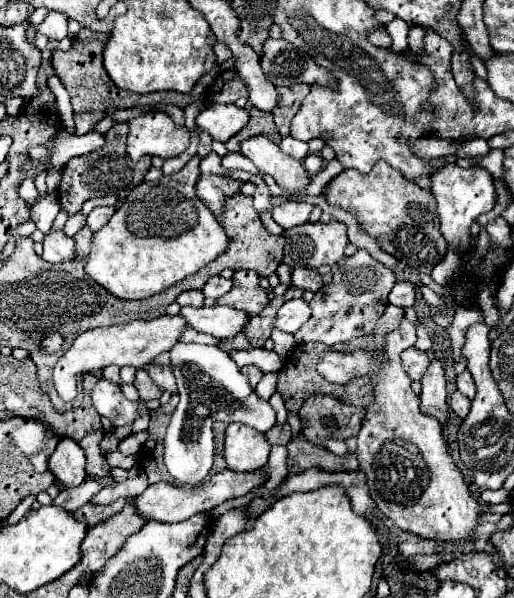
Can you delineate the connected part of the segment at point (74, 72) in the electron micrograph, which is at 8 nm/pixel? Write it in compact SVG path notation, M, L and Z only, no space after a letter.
M83 27L77 37L73 39L73 45L69 51L53 51L53 59L51 59L51 65L53 69L57 71L61 83L65 85L67 93L71 95L71 105L73 105L73 111L75 111L75 133L77 135L85 135L93 129L93 125L105 117L105 109L109 105L113 107L143 107L143 105L155 105L155 103L169 103L169 105L175 105L179 109L185 109L187 105L199 101L205 93L205 89L217 79L219 75L219 69L215 67L211 73L207 73L205 77L201 77L201 81L197 81L193 93L147 93L147 95L139 95L139 93L129 93L129 91L119 91L113 81L109 79L105 67L103 67L103 49L105 49L105 43L107 43L109 35L107 33L99 33L99 31L93 31L93 29L87 29Z

